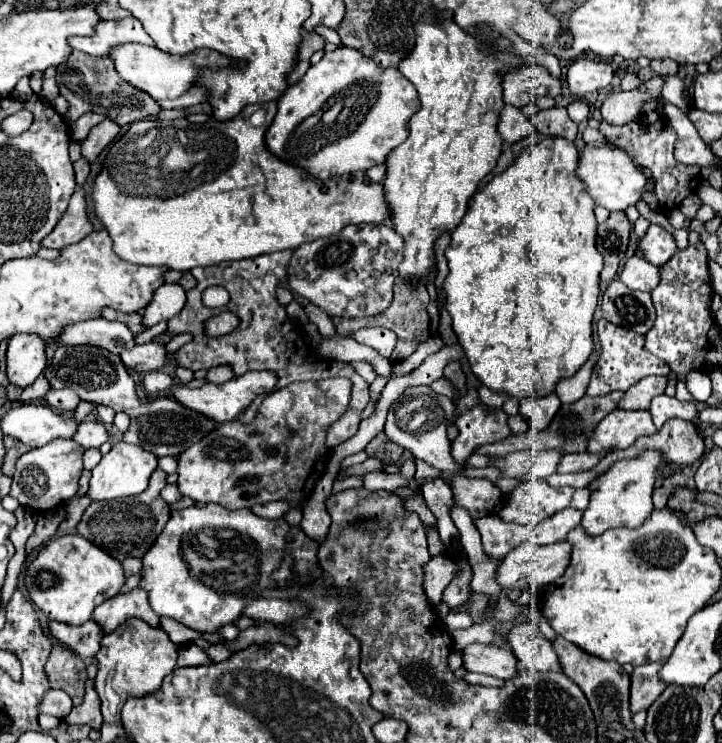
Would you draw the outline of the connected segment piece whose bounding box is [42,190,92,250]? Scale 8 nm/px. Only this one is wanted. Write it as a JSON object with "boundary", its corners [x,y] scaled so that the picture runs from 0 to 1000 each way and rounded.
{"boundary":[[[108,256],[89,285],[89,291],[80,296],[78,307],[58,323],[61,334],[91,334],[114,320],[119,320],[127,312],[127,301],[119,293],[119,266],[116,256]]]}

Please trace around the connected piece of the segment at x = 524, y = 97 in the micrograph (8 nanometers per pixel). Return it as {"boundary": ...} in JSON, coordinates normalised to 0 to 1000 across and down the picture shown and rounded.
{"boundary":[[[729,89],[709,97],[698,108],[698,137],[709,143],[726,143],[745,129],[776,127],[776,108],[767,105],[753,89]]]}

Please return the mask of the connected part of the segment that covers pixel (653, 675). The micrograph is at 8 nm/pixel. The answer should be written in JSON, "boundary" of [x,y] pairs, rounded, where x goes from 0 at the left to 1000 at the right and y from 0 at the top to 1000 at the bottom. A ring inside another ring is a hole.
{"boundary":[[[903,891],[878,899],[875,904],[875,926],[873,926],[873,953],[875,958],[898,953],[925,923],[920,915],[914,915],[911,902],[917,899],[917,891]]]}

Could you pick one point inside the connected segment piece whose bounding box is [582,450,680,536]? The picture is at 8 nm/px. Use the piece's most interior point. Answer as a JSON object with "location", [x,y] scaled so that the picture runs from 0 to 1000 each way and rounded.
{"location":[861,668]}

